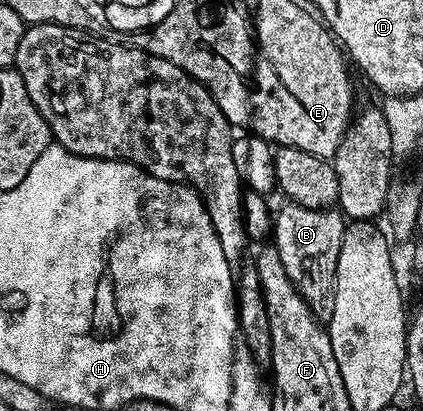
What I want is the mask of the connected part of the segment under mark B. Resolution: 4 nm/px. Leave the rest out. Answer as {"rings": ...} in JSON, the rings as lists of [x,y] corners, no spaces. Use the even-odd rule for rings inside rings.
{"rings":[[[291,201],[285,205],[279,210],[277,207],[273,215],[272,245],[280,252],[284,272],[288,272],[288,280],[292,280],[300,296],[304,296],[308,308],[312,308],[319,320],[329,320],[334,311],[336,260],[340,260],[340,244],[344,244],[347,219],[337,208],[317,210]]]}

